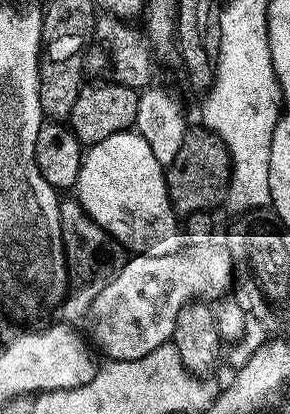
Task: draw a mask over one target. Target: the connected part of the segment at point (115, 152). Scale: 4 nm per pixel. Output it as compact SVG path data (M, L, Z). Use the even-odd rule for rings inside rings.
M135 129L123 130L87 147L74 198L125 251L158 256L178 252L182 247L182 226L170 204L164 171L165 167L160 165L158 156L154 156L142 136ZM144 210L148 210L149 215L144 214Z

